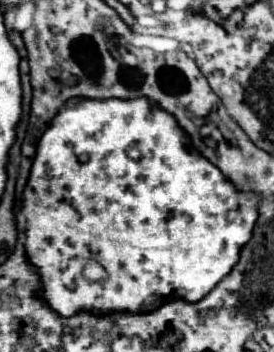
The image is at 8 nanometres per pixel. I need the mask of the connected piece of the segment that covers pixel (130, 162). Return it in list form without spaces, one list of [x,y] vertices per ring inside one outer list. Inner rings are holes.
[[[146,98],[138,100],[70,100],[58,116],[52,120],[52,126],[42,134],[38,152],[32,164],[30,180],[24,190],[24,212],[26,212],[26,248],[30,262],[40,270],[42,288],[46,302],[62,316],[72,316],[78,310],[94,310],[94,312],[112,312],[112,310],[130,310],[142,312],[148,310],[148,300],[156,298],[182,298],[188,302],[196,302],[204,298],[236,264],[240,246],[246,244],[252,236],[252,226],[258,218],[256,212],[256,196],[238,192],[234,186],[222,176],[222,172],[212,166],[208,160],[198,156],[188,142],[188,136],[176,126],[172,114],[166,114],[158,108],[150,108]],[[96,260],[104,266],[104,280],[88,280],[84,278],[86,262]]]

